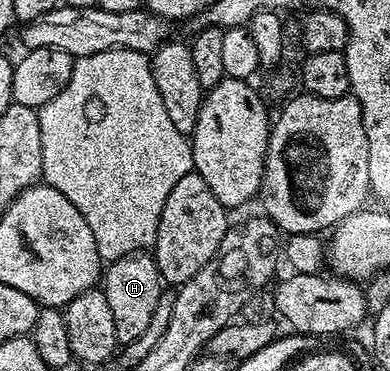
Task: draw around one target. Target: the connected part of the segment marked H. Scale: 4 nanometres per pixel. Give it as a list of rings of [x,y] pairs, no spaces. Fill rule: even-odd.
[[[140,250],[132,255],[122,256],[120,260],[110,261],[102,273],[101,287],[105,298],[109,298],[113,326],[117,326],[117,345],[131,344],[141,338],[153,318],[153,310],[157,310],[157,302],[165,295],[163,277],[159,274],[154,255]]]

